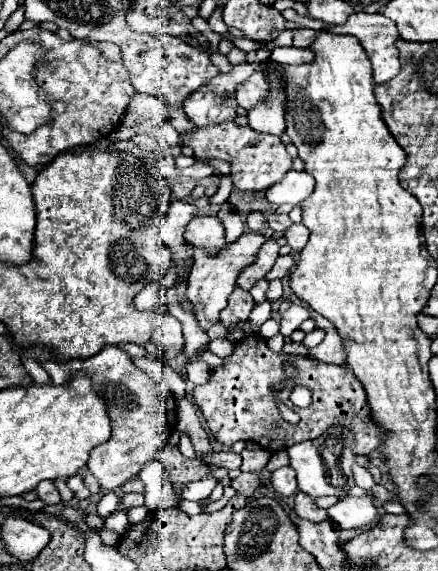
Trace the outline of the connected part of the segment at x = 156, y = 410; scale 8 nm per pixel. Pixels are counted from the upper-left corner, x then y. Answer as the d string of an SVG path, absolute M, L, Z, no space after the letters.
M106 346L98 354L84 360L48 360L42 362L42 368L50 374L54 384L64 384L74 376L74 372L84 372L92 380L96 394L102 396L108 410L112 436L108 442L90 452L86 470L98 480L104 490L116 490L124 486L134 474L142 470L146 462L156 458L158 450L168 444L168 438L176 426L176 402L172 392L160 384L154 384L150 376L134 366L132 358L118 346Z

